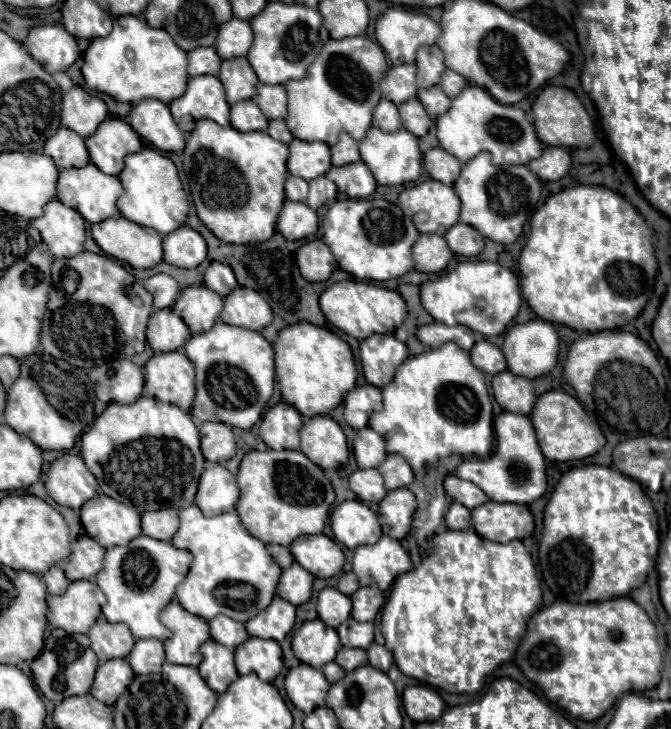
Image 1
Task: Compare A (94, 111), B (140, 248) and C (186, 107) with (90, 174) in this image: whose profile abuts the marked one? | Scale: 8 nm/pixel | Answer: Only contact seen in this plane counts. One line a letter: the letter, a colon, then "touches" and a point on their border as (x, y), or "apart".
A: apart
B: touches (104, 218)
C: apart

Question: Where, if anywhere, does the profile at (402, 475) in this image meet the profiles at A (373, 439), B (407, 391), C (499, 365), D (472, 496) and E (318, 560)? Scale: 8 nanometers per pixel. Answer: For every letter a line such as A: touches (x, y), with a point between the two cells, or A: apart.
A: touches (382, 461)
B: touches (405, 459)
C: apart
D: apart
E: apart

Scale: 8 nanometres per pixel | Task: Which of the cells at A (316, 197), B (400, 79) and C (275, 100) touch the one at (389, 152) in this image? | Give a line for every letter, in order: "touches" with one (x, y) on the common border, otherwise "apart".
A: apart
B: apart
C: apart

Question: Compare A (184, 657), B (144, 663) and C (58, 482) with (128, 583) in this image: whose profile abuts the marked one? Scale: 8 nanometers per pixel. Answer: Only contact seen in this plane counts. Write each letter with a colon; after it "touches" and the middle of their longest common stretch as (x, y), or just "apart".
A: touches (162, 621)
B: touches (151, 637)
C: apart

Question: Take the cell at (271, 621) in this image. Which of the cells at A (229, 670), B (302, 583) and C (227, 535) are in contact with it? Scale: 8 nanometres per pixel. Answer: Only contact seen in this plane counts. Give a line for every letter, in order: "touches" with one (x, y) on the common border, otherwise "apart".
A: apart
B: touches (285, 600)
C: touches (261, 610)

